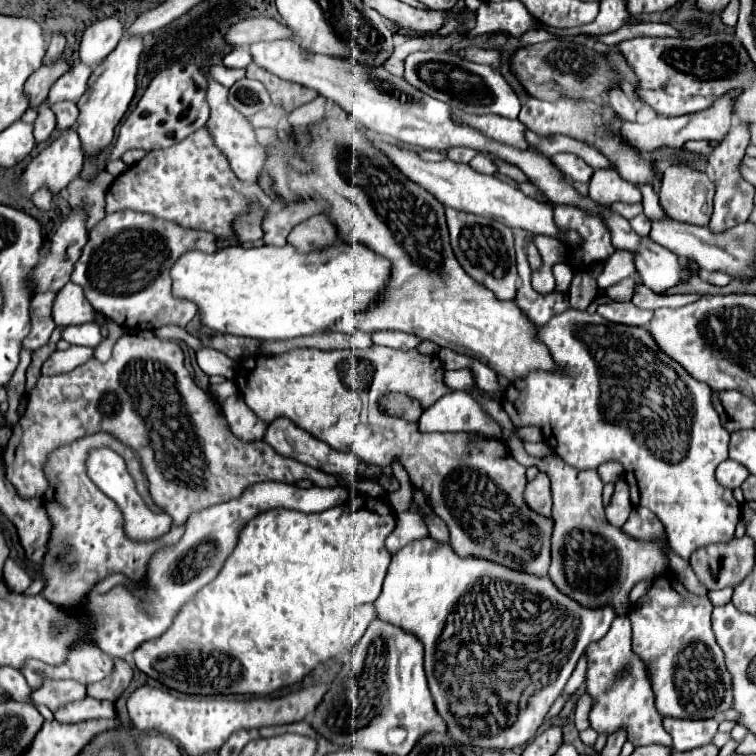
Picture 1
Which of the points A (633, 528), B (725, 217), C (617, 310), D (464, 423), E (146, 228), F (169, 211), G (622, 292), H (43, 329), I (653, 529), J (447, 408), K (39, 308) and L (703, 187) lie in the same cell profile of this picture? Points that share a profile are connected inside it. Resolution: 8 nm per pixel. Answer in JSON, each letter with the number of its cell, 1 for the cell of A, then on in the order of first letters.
{"A":1,"B":2,"C":3,"D":4,"E":5,"F":6,"G":7,"H":8,"I":1,"J":4,"K":8,"L":9}

